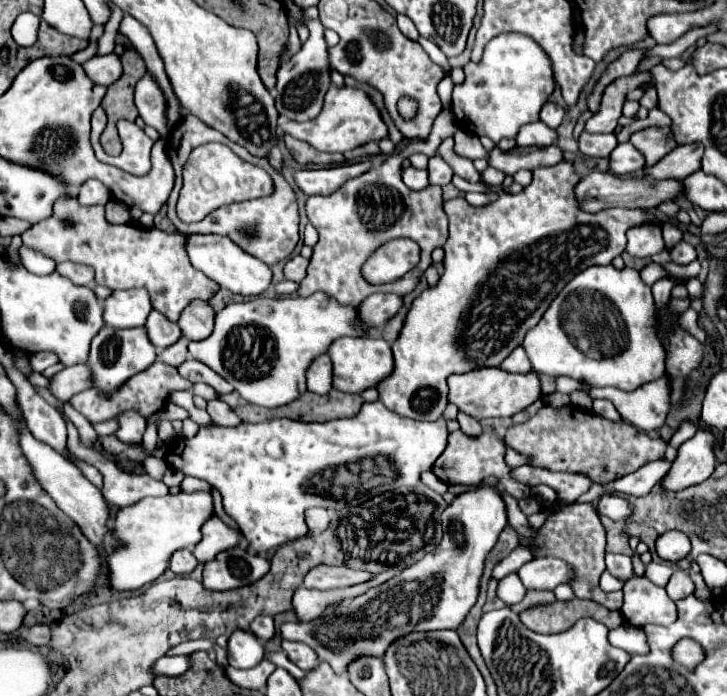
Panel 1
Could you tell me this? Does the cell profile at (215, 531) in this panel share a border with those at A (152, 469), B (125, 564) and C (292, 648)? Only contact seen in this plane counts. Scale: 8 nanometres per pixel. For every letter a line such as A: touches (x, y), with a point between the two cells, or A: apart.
A: apart
B: touches (201, 530)
C: apart

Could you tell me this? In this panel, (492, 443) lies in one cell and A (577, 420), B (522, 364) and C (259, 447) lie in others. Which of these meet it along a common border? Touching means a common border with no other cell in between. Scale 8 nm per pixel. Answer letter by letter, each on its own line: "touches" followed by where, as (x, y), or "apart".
A: touches (504, 440)
B: apart
C: touches (441, 453)

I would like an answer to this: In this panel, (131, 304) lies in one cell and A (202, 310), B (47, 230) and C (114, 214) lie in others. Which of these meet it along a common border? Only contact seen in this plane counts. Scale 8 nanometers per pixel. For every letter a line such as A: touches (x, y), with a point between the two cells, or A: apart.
A: apart
B: touches (136, 288)
C: apart

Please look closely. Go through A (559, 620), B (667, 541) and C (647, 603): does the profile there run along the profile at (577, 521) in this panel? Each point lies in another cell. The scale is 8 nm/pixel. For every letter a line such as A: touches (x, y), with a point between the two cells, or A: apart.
A: touches (598, 603)
B: apart
C: touches (623, 600)

